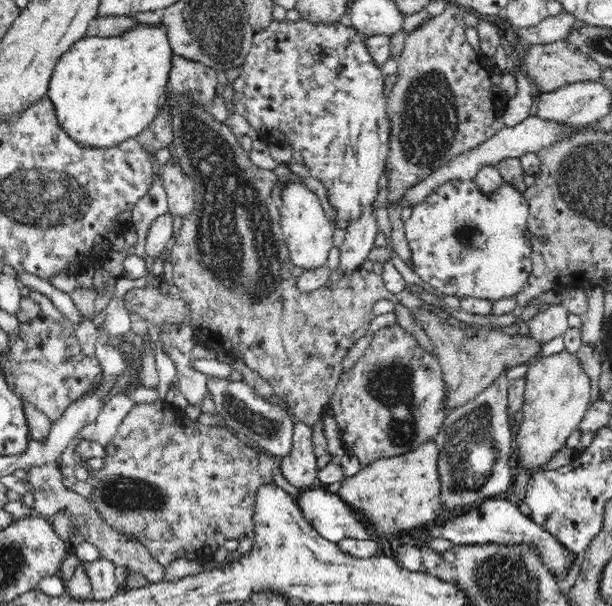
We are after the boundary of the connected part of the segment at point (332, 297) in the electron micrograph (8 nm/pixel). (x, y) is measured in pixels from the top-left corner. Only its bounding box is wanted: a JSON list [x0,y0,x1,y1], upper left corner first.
[162,86,480,430]

